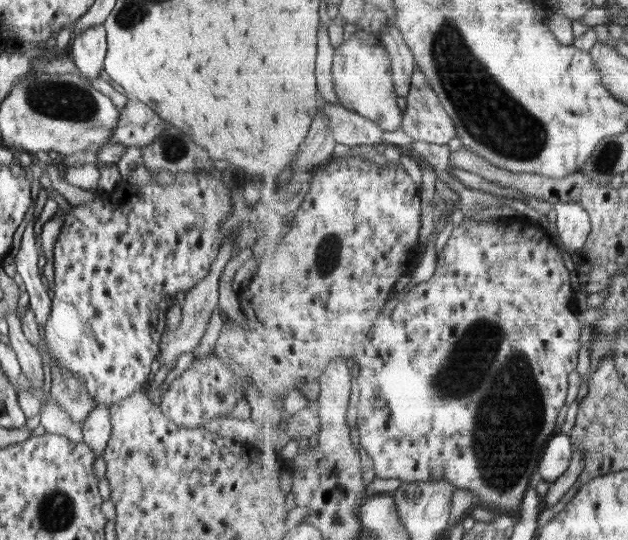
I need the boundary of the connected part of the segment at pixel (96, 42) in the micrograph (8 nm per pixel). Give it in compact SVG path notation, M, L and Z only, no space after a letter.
M104 24L85 28L72 37L68 53L83 80L92 81L93 78L100 76L99 72L103 70L106 48Z

